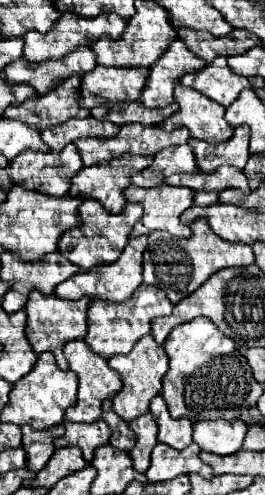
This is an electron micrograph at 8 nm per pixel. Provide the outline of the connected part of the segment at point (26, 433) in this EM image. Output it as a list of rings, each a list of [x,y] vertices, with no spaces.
[[[23,425],[21,431],[23,431],[23,449],[27,453],[25,467],[33,473],[39,473],[55,451],[53,439],[61,437],[65,433],[65,429],[63,429],[63,425],[55,425],[55,427],[49,427],[49,429],[37,431],[29,425]]]

